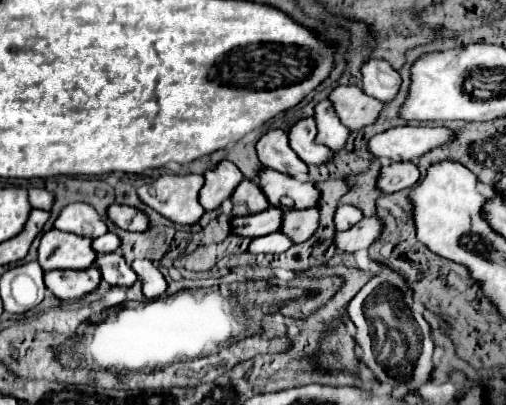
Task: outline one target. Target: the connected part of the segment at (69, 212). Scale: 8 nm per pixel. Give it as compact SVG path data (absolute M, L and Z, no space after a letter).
M71 203L57 217L55 229L95 239L95 237L101 237L107 233L107 223L101 219L101 215L97 213L97 209L93 205Z

